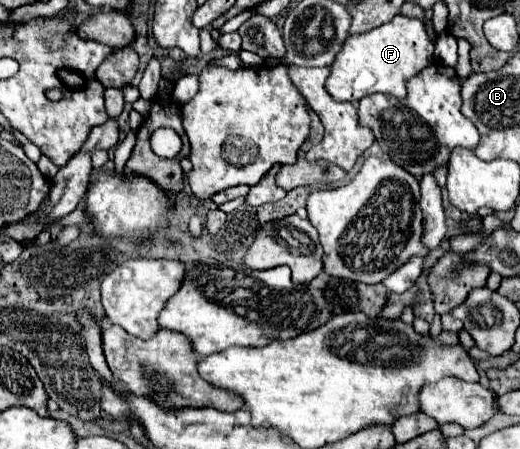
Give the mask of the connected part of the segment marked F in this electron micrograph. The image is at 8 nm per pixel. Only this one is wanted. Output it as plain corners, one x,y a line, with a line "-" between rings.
395,16
371,32
347,38
331,66
327,92
337,102
359,102
363,96
375,92
403,98
407,94
407,82
431,64
433,42
429,40
423,22
407,16

